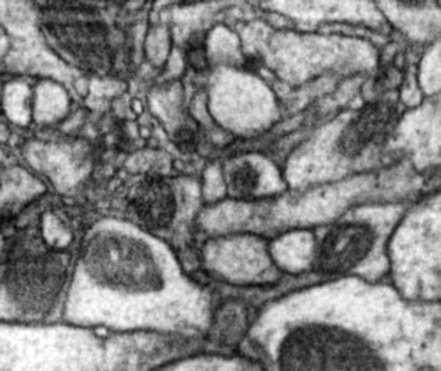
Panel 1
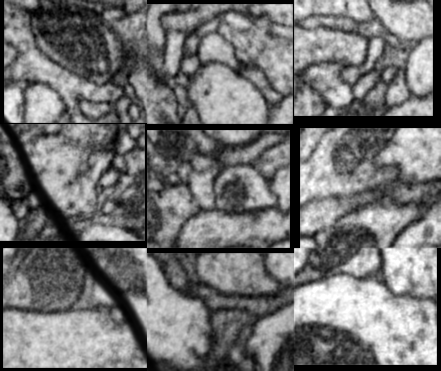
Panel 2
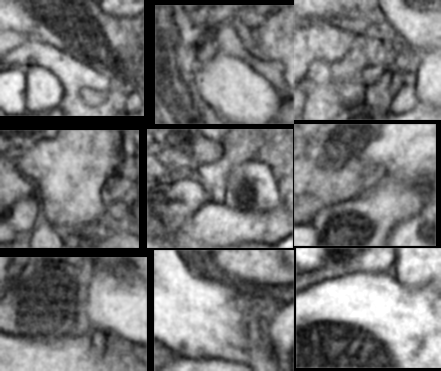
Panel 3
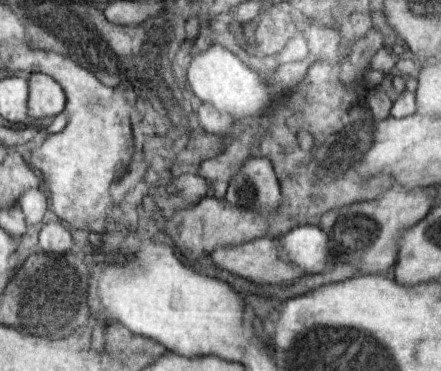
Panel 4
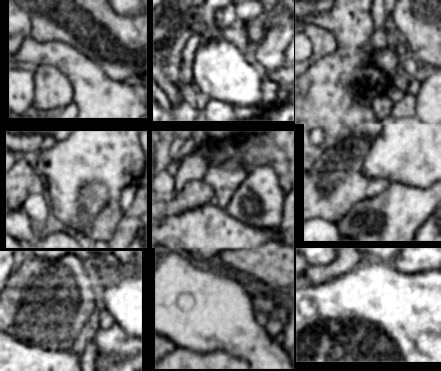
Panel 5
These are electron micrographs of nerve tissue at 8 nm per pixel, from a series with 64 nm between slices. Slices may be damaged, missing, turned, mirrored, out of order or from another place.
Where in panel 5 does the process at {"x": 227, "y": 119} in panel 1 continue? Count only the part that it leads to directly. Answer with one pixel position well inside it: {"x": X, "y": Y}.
{"x": 219, "y": 68}

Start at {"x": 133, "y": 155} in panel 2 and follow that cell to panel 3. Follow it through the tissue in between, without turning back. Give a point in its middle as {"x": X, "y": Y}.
{"x": 155, "y": 170}

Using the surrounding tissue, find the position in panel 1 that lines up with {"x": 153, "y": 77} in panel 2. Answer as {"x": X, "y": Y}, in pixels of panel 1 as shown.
{"x": 160, "y": 69}

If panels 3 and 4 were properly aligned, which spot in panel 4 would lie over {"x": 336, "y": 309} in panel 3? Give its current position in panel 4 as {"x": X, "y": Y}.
{"x": 334, "y": 313}

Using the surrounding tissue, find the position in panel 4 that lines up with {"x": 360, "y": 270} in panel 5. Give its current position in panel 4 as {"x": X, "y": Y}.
{"x": 359, "y": 279}

